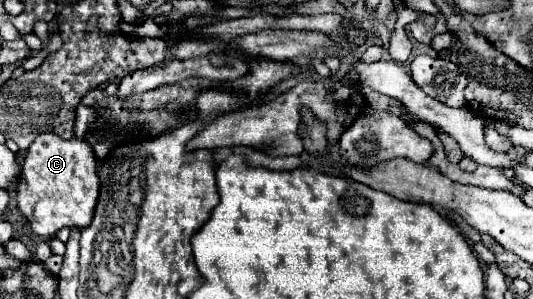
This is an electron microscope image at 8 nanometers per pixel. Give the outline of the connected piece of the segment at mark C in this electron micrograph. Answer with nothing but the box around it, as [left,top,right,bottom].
[16,132,100,238]

